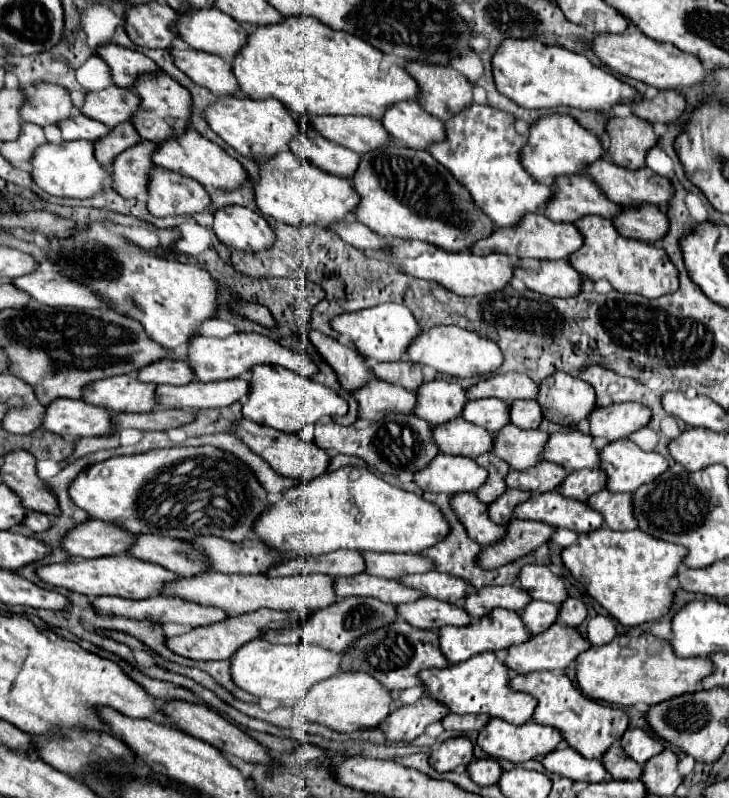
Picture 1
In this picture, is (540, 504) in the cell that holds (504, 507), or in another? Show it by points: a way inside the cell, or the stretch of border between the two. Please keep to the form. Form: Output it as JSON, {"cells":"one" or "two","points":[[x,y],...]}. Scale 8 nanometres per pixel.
{"cells":"two","points":[[515,518],[514,511],[516,510],[516,507],[520,505],[520,503],[525,503],[526,501],[529,501],[529,498],[532,498],[533,494]]}

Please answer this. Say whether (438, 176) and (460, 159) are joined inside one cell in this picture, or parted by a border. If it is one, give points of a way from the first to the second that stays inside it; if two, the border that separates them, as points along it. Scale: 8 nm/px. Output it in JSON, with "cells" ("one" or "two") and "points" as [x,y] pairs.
{"cells":"two","points":[[428,150],[432,157],[435,157],[436,161],[439,161],[440,165],[448,169],[456,178],[456,181],[459,181],[460,185],[467,189]]}

